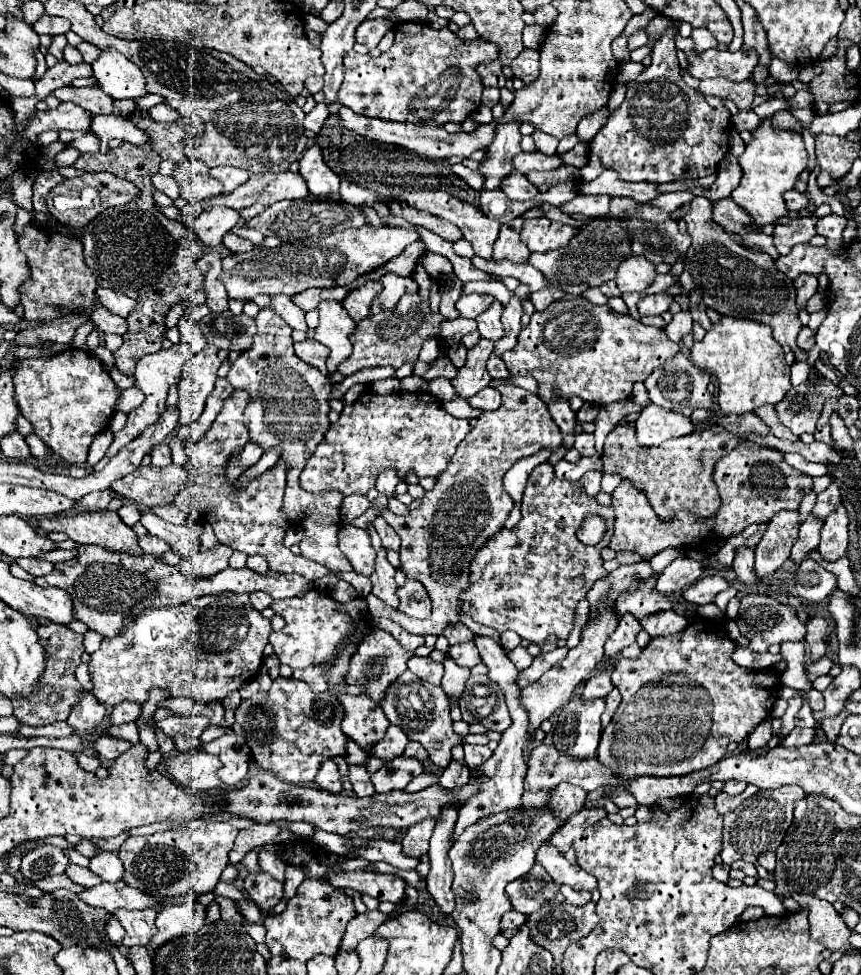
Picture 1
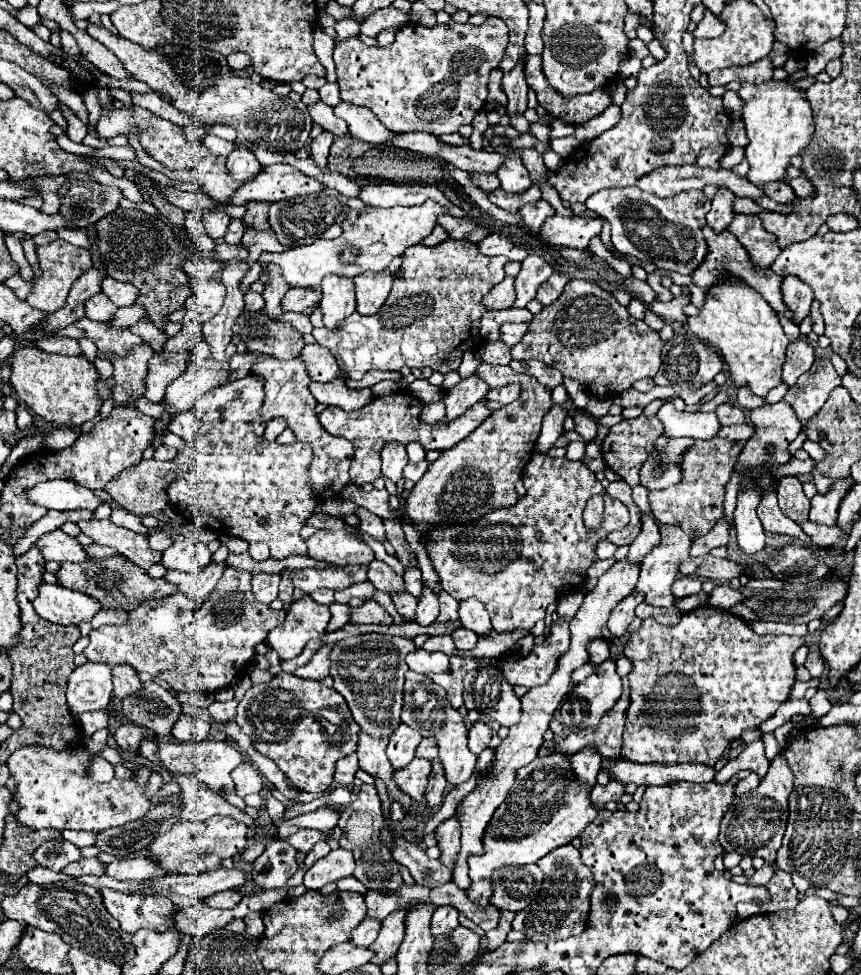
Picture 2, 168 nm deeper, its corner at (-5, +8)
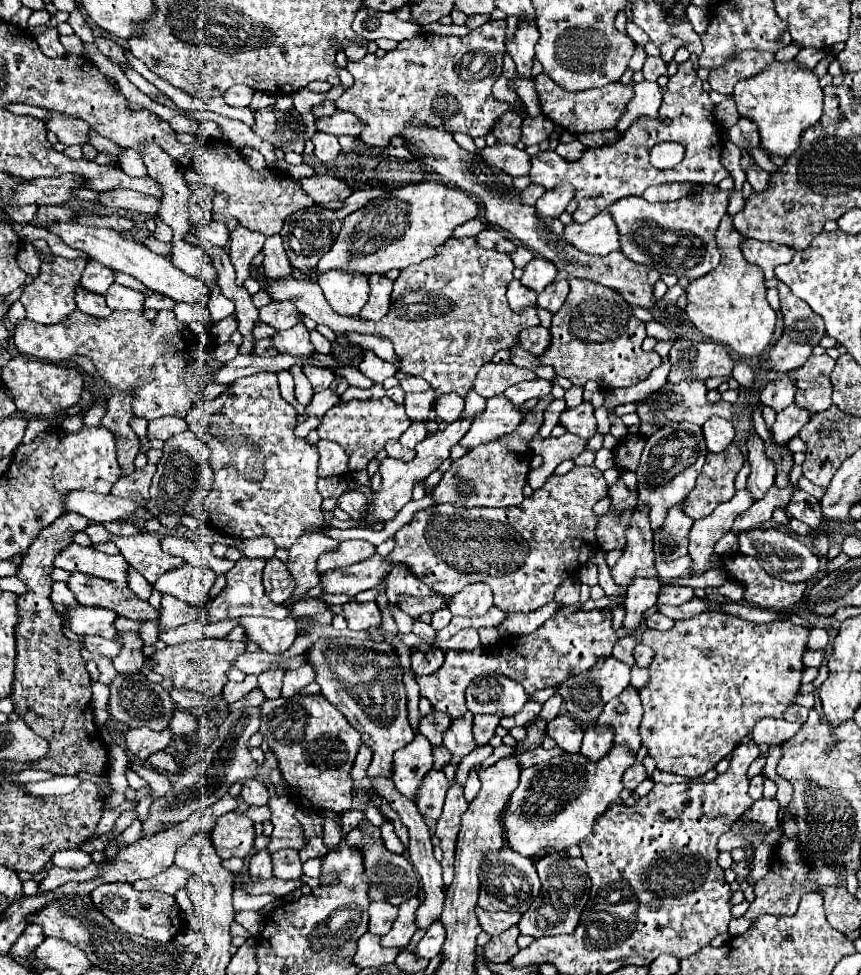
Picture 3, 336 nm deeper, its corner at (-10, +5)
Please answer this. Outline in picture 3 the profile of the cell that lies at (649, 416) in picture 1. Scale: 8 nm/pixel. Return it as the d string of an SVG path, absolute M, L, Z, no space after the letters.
M713 416L703 424L703 434L709 452L723 452L733 442L735 428L729 420Z

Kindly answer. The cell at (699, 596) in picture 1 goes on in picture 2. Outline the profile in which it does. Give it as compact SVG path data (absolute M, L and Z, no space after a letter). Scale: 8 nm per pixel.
M680 577L676 581L676 587L672 587L672 591L676 591L676 597L688 597L688 595L696 595L702 591L702 581L698 577Z

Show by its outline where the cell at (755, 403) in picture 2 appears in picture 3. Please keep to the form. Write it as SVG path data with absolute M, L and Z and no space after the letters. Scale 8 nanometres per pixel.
M739 360L733 368L733 378L741 384L741 386L751 386L753 384L753 368L745 362L745 360Z

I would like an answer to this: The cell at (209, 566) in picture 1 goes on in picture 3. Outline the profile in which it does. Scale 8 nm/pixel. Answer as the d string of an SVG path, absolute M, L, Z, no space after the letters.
M165 598L161 600L161 616L159 616L159 630L177 628L181 624L187 624L197 618L197 612L191 606L185 606L183 602L177 602L177 598Z

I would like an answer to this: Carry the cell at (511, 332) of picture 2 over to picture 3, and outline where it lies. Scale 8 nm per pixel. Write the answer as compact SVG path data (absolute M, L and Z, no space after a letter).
M543 326L523 330L521 338L519 338L519 346L525 346L525 350L529 350L529 352L533 352L537 356L545 354L545 350L549 348L549 342L551 342L551 334Z

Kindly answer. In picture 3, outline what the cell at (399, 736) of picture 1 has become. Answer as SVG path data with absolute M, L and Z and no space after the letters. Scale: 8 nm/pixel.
M417 734L415 740L399 750L393 762L393 782L397 790L409 798L415 800L421 788L423 778L427 772L433 768L433 754L431 754L431 744L423 734Z

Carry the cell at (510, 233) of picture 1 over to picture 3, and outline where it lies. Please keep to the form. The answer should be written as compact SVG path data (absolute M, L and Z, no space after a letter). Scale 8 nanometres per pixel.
M563 182L555 186L553 190L547 190L539 200L537 200L537 214L541 216L561 216L567 208L567 204L573 200L575 188L569 182Z

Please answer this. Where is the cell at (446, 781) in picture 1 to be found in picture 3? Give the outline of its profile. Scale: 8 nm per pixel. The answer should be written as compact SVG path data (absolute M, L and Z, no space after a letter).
M433 922L427 930L427 934L421 938L421 942L415 946L413 954L417 958L433 958L441 952L441 946L445 942L445 928L441 926L441 922Z

